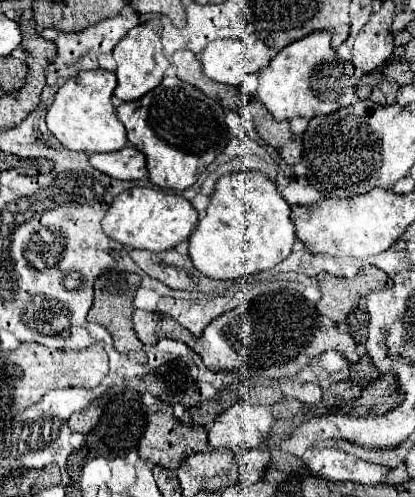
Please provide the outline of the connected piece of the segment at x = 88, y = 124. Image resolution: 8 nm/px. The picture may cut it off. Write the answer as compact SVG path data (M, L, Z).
M104 68L84 70L56 92L52 106L46 112L48 130L66 146L68 150L82 152L114 152L128 144L124 124L116 116L116 108L112 106L112 92L116 88L116 74Z

